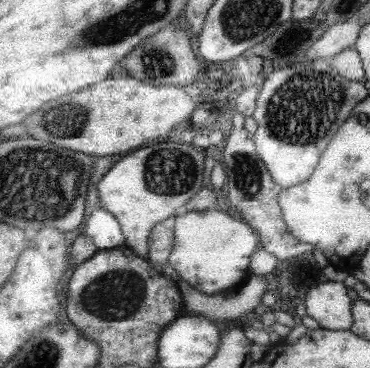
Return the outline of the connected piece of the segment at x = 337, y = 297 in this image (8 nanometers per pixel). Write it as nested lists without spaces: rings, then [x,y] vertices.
[[[337,281],[319,282],[305,294],[306,315],[327,330],[349,330],[351,300],[345,284]]]

